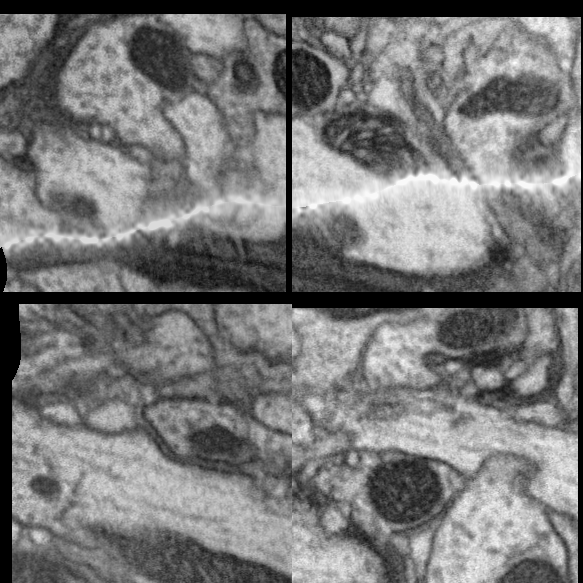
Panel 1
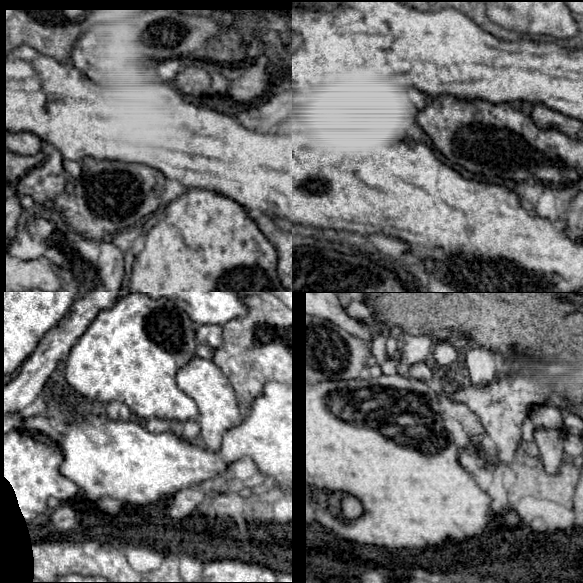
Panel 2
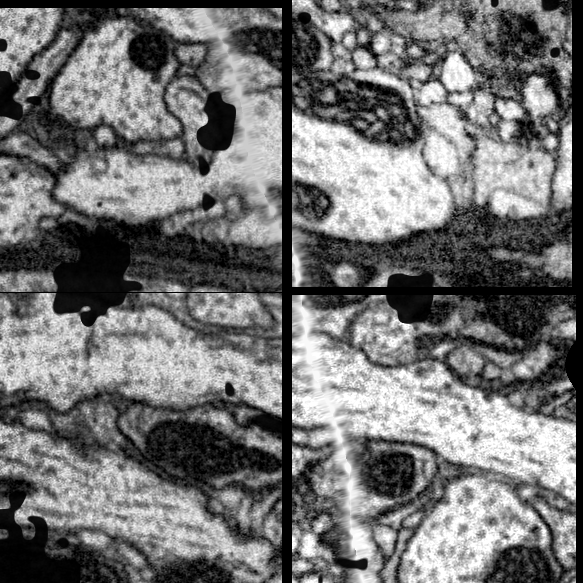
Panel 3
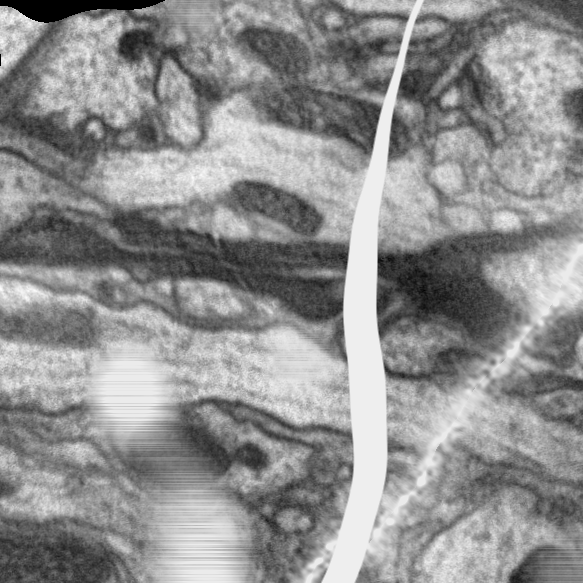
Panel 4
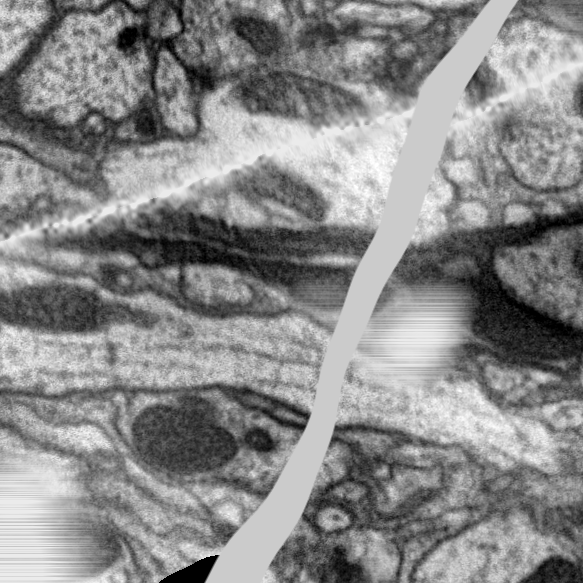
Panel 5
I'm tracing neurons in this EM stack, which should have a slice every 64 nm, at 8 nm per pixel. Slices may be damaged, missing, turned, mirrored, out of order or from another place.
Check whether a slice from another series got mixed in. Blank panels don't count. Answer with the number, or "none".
none

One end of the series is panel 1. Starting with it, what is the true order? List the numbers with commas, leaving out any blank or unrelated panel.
1, 2, 3, 4, 5

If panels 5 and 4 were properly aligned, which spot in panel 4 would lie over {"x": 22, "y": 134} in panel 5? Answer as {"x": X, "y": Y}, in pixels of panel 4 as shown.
{"x": 20, "y": 140}

